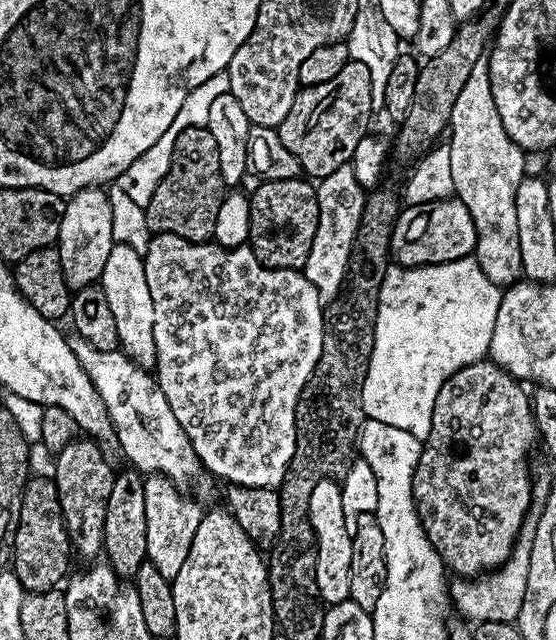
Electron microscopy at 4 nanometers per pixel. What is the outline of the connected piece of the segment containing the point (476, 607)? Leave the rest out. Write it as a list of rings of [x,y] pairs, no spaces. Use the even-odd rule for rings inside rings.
[[[531,513],[522,522],[518,540],[514,542],[512,553],[501,567],[479,577],[458,577],[449,584],[448,599],[466,619],[474,619],[475,624],[484,621],[504,621],[514,623],[521,616],[524,605],[524,589],[528,585],[528,565],[532,553],[532,541],[538,524],[537,514]]]

